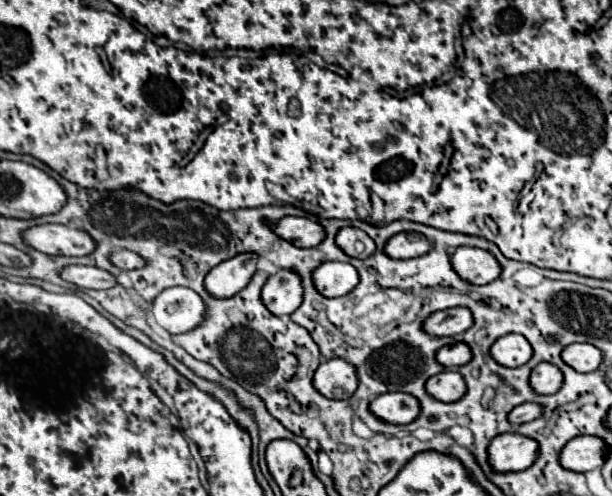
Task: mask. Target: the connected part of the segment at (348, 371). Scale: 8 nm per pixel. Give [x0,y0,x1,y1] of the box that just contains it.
[313,358,359,400]

